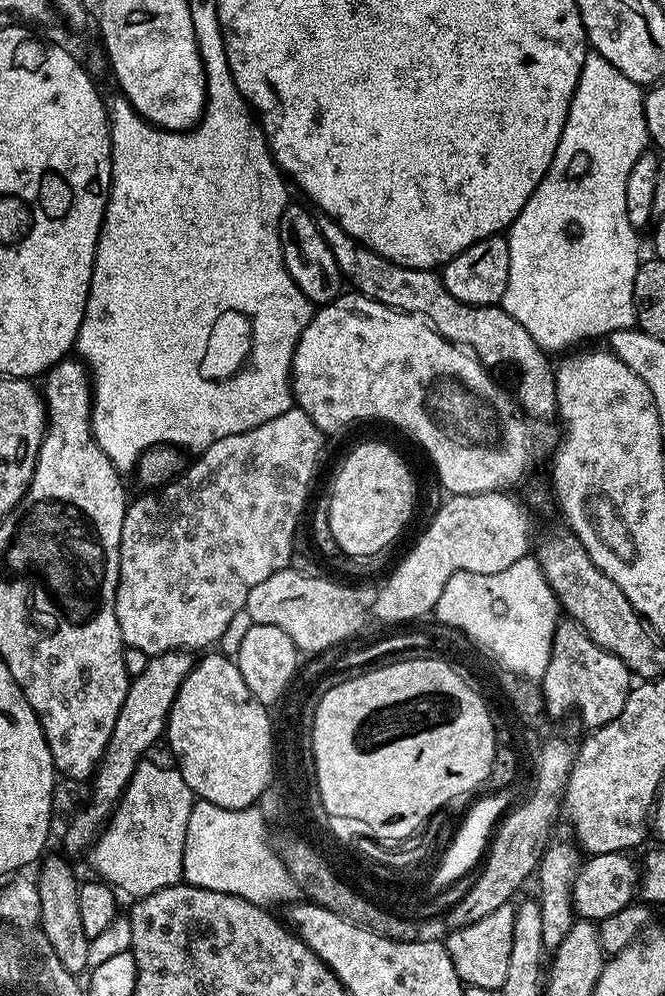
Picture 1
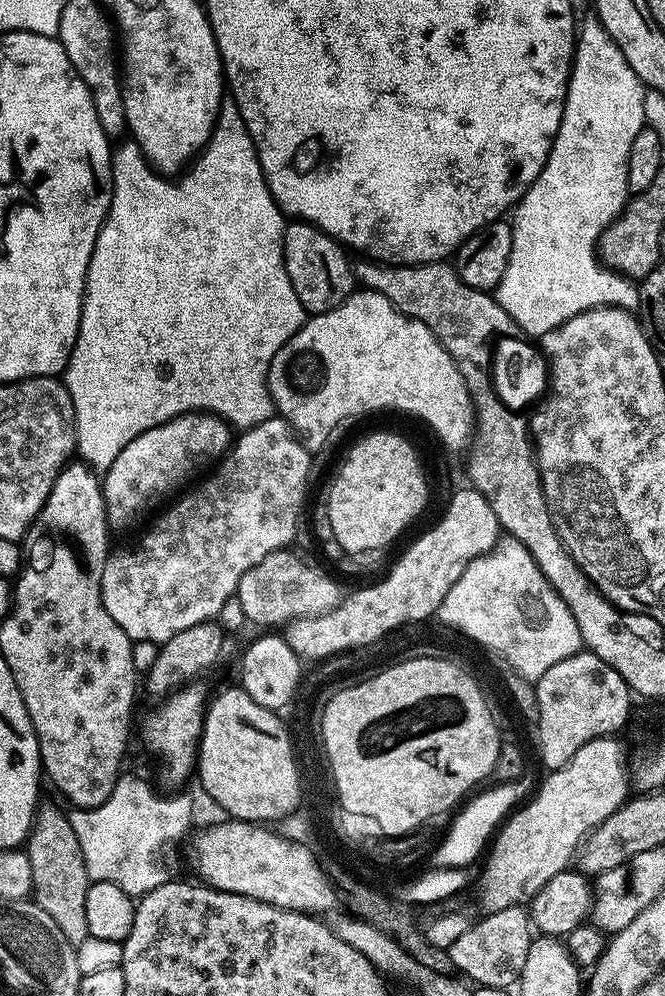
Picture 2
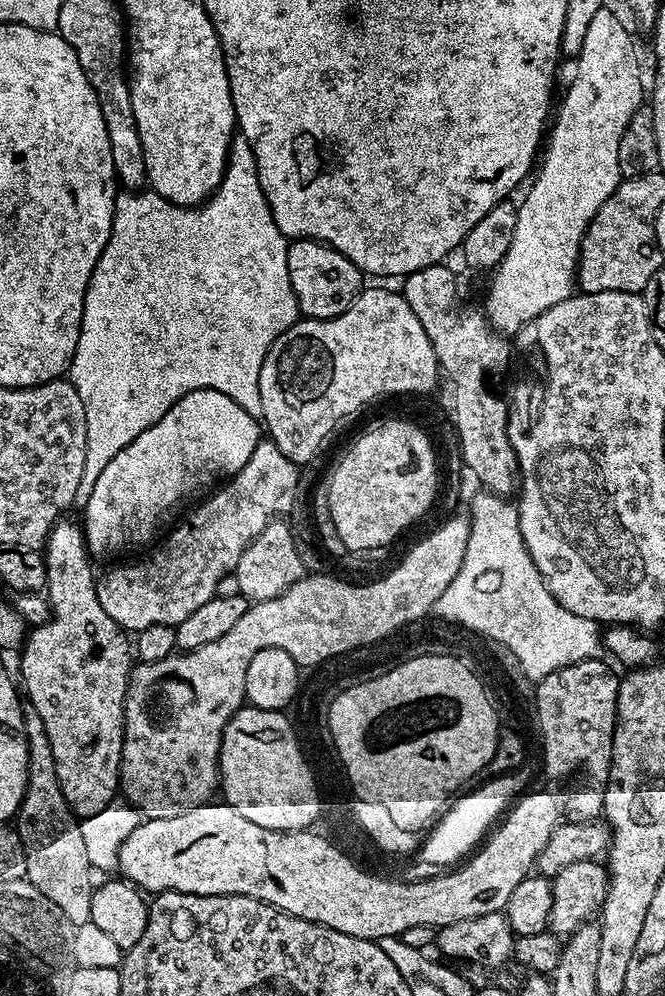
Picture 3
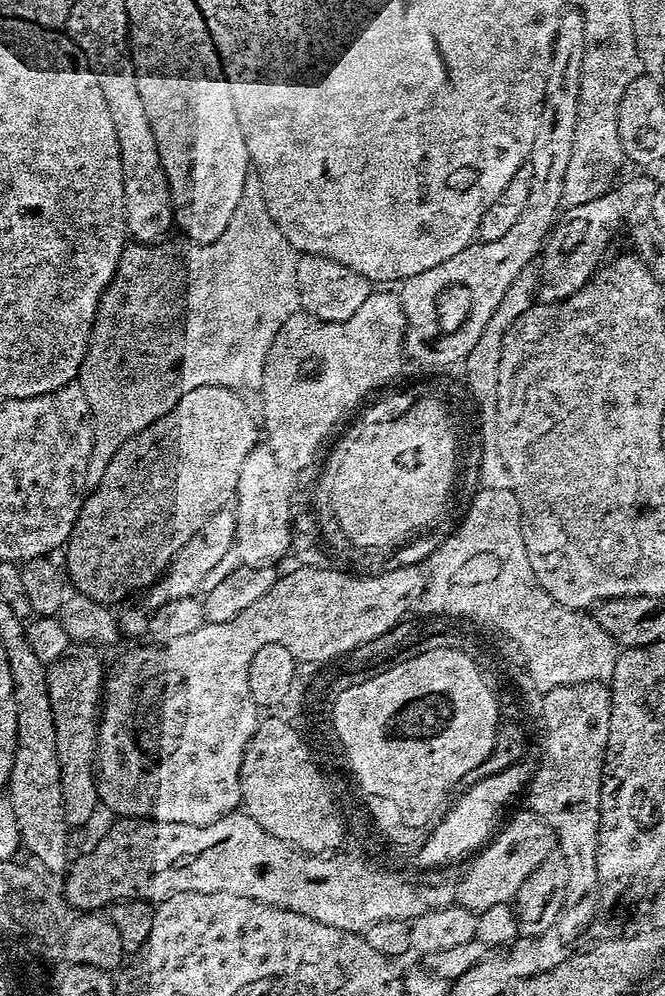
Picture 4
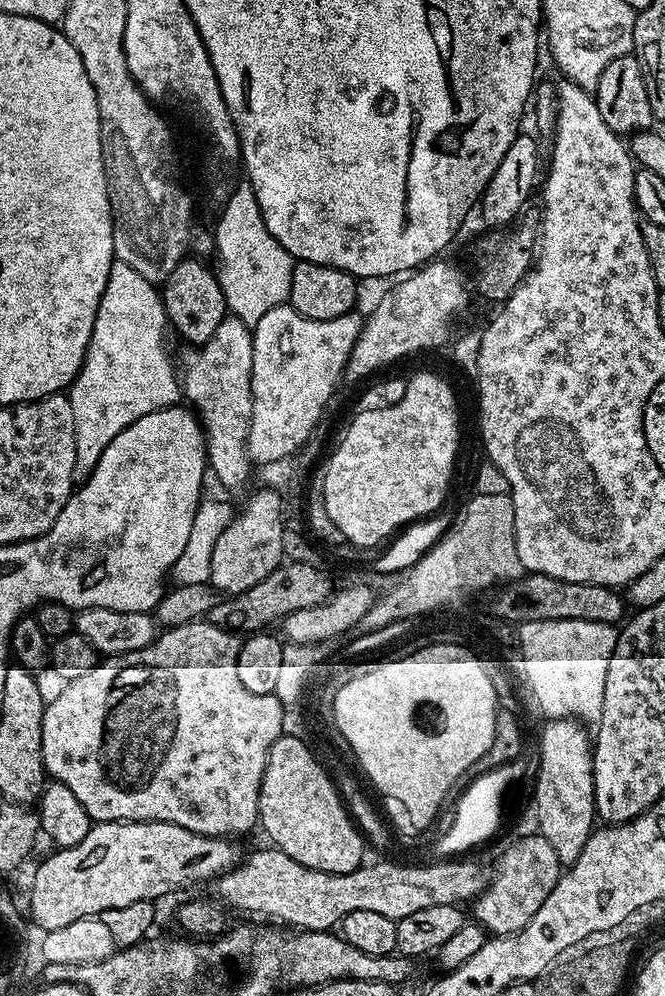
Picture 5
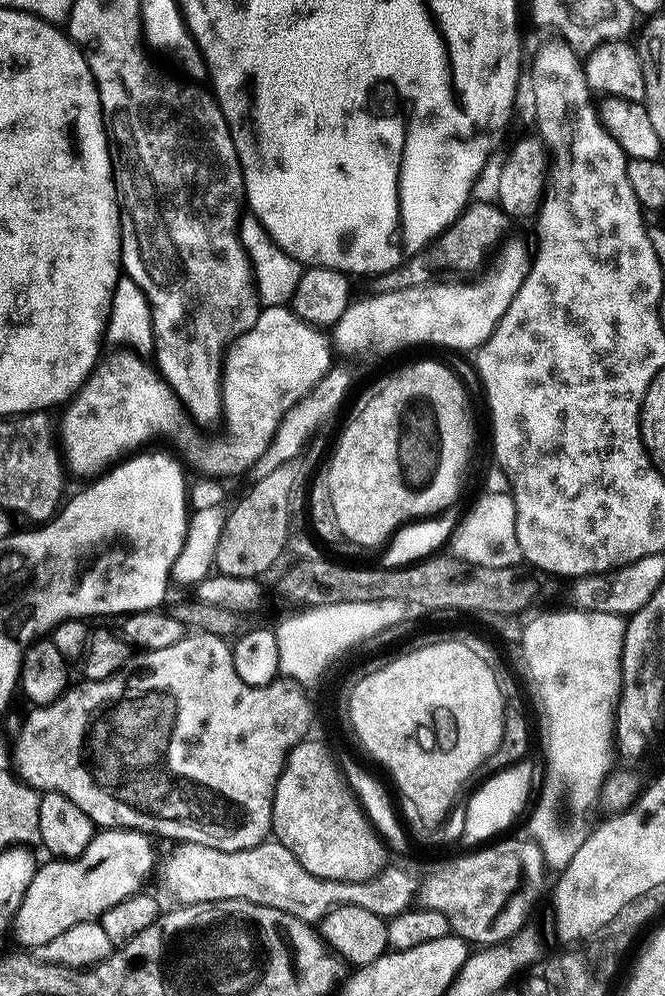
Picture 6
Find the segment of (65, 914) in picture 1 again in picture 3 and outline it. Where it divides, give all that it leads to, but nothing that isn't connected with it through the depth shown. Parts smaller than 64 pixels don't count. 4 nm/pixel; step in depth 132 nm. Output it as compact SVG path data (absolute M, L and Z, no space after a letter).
M25 703L23 710L24 733L28 738L28 781L14 817L14 827L24 847L26 878L42 894L46 894L46 898L50 898L72 924L87 924L90 921L94 883L88 877L90 865L80 825L62 794L62 786L54 770L54 750L50 750L42 718L32 704Z

